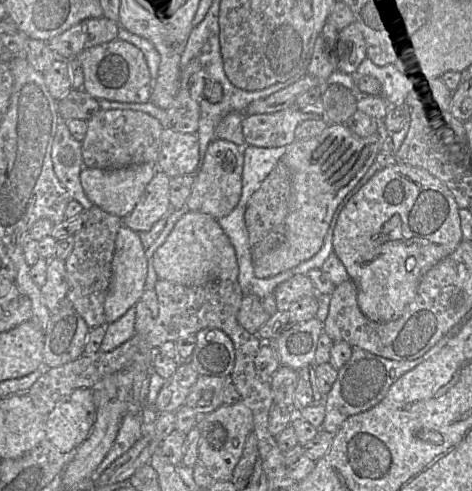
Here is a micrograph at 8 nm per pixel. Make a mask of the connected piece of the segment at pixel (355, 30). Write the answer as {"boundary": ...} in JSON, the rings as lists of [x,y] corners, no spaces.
{"boundary":[[[353,22],[339,32],[344,45],[344,53],[337,64],[337,70],[352,74],[367,57],[363,34],[357,23]]]}

